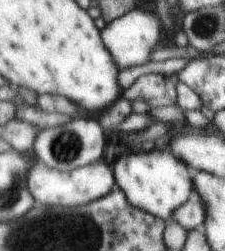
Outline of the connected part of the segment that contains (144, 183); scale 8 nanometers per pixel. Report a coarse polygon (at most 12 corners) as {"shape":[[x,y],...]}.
{"shape":[[170,150],[120,156],[130,204],[163,218],[196,195],[189,163]]}

